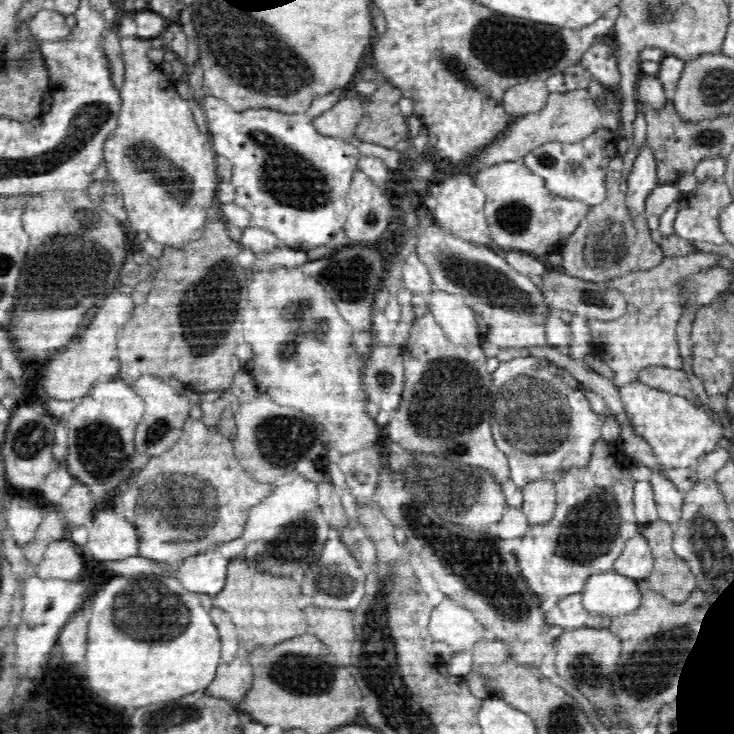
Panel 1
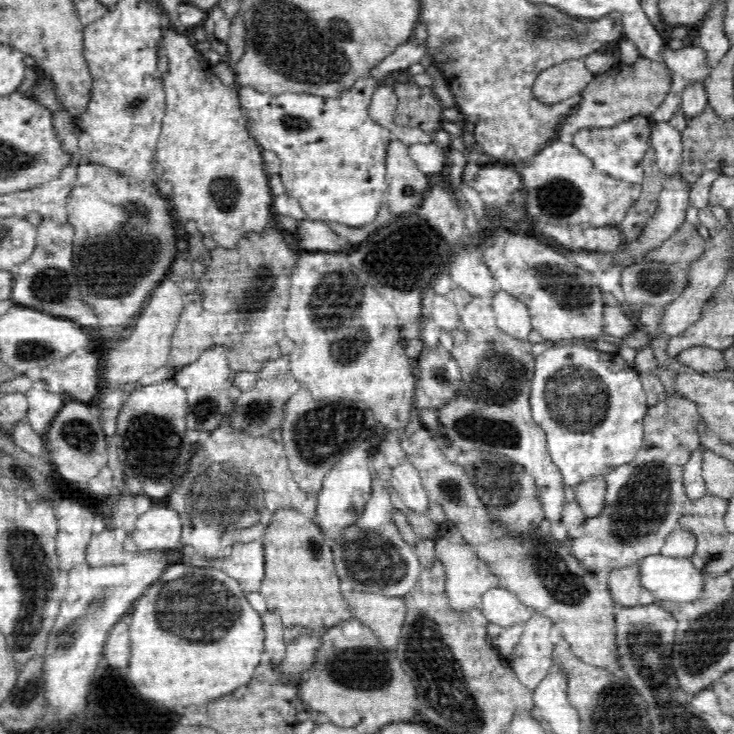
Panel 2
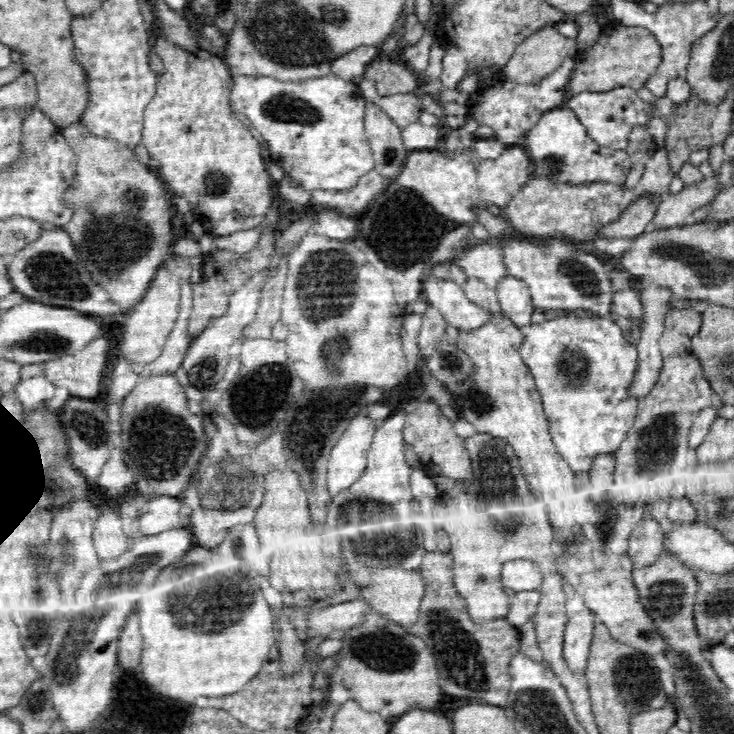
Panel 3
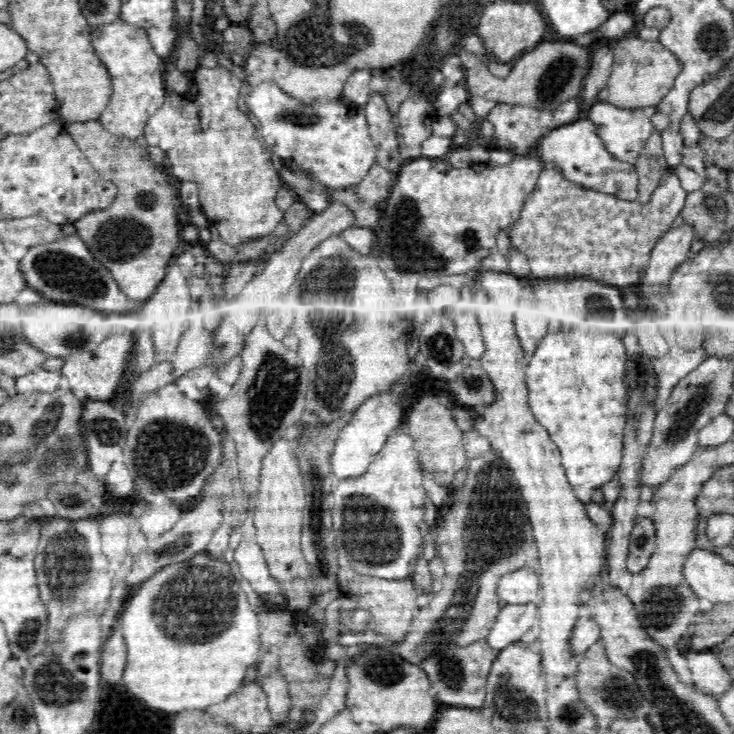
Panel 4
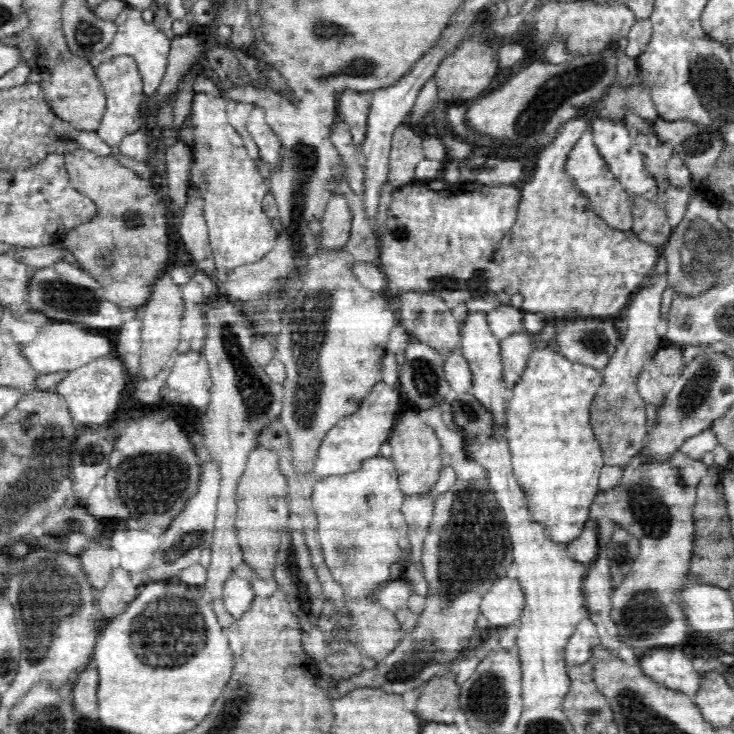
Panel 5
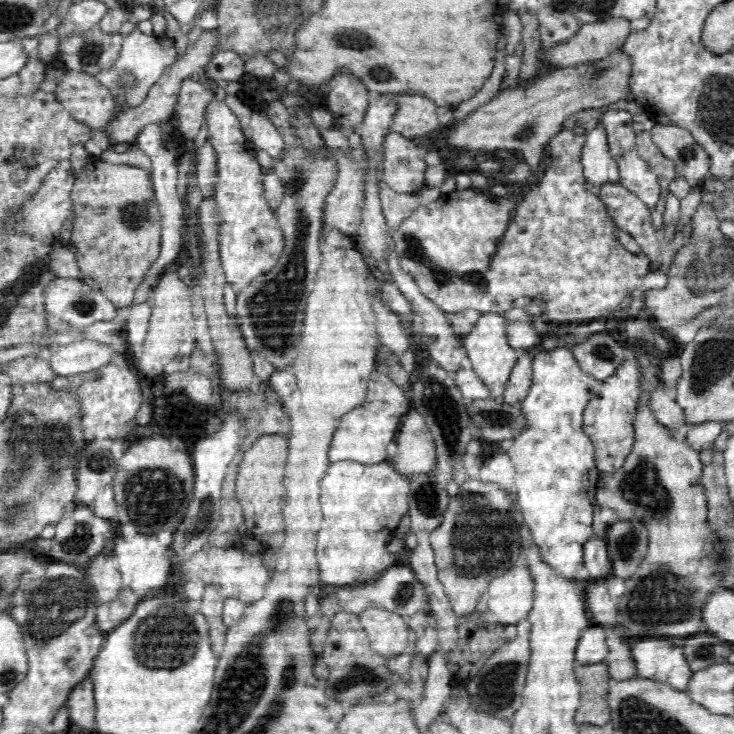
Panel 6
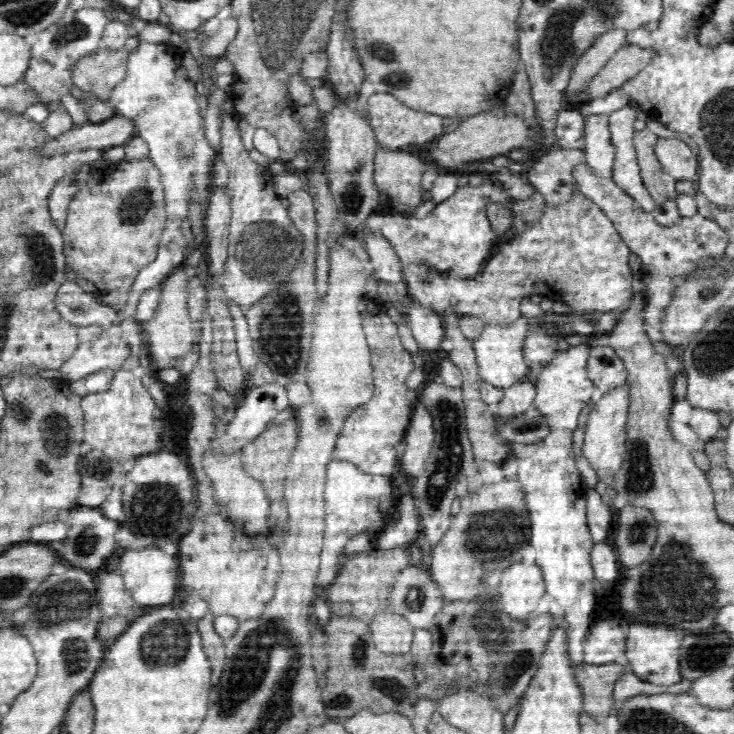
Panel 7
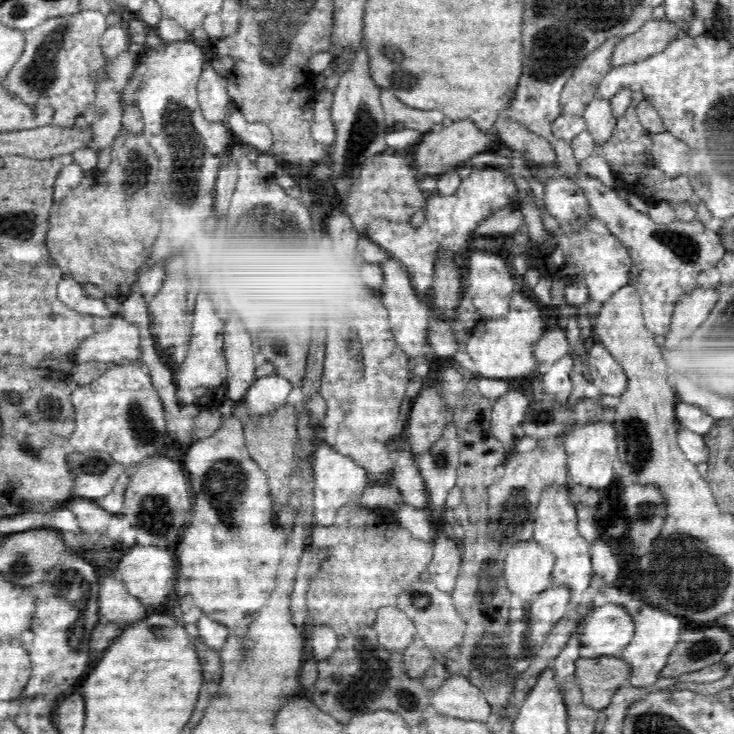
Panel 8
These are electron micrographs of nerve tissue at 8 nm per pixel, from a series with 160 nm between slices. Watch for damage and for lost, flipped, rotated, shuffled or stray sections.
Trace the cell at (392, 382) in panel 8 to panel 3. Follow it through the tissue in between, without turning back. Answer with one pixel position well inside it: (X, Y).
(347, 461)

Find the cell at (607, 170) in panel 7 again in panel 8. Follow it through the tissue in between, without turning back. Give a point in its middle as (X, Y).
(599, 119)

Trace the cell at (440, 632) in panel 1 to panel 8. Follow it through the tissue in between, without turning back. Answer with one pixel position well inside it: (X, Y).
(529, 569)

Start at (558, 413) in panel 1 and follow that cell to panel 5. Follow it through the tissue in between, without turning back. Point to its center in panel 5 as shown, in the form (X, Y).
(555, 450)

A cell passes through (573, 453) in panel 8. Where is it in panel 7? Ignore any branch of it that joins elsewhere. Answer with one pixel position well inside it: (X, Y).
(605, 436)

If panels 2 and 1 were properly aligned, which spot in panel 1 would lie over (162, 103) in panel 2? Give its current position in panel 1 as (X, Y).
(123, 117)

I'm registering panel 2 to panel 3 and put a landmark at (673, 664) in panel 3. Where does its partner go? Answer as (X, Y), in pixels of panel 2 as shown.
(657, 703)

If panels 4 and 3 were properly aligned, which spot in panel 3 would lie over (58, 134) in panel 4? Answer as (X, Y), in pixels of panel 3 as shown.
(51, 140)

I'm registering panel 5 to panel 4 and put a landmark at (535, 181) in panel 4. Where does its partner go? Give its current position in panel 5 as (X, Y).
(521, 200)

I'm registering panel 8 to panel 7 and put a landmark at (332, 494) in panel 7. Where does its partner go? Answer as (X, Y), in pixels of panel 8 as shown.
(326, 485)

